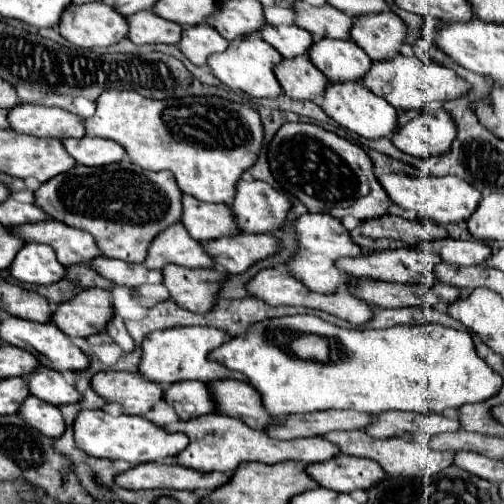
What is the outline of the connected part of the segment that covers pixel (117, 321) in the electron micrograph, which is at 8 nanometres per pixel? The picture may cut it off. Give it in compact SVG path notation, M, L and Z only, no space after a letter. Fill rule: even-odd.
M115 315L115 317L111 319L111 323L109 323L109 327L107 327L107 333L109 333L111 339L121 347L123 353L131 353L131 351L135 349L135 343L133 343L131 335L127 333L121 315Z

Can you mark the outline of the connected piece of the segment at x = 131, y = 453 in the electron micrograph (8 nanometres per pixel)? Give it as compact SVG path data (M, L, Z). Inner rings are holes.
M99 409L81 411L75 419L73 431L75 431L77 447L83 449L87 455L103 457L103 459L125 459L135 465L175 457L189 445L189 437L185 433L169 433L145 417L133 417L133 415L111 417L109 413Z

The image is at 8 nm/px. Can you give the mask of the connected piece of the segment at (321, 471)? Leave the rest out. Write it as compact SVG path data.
M337 455L325 463L307 465L307 473L315 481L319 481L319 485L341 493L351 493L355 489L371 489L371 485L387 477L379 463L349 455Z

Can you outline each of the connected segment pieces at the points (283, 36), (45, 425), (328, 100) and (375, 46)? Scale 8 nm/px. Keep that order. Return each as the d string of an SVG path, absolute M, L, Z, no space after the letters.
M267 25L263 33L259 33L263 41L267 41L271 47L275 47L283 57L297 57L305 55L307 49L313 43L311 33L297 25Z
M27 397L21 405L19 415L33 427L39 429L43 435L59 439L65 433L65 421L55 405L47 405L45 401L39 401L37 397Z
M339 81L339 83L327 83L327 89L321 95L319 107L337 121L341 127L355 131L361 137L367 139L379 139L379 137L391 137L397 127L397 111L383 101L383 97L377 97L371 93L361 81Z
M391 11L387 13L367 13L367 17L355 17L355 25L351 27L351 39L355 45L359 45L373 61L385 61L399 53L399 47L405 39L405 23Z

